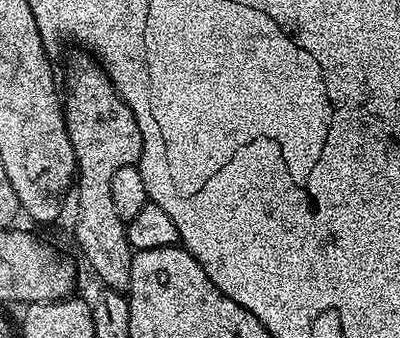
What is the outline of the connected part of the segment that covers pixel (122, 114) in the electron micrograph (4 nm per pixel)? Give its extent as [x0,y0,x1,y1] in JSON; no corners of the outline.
[62,57,142,290]

